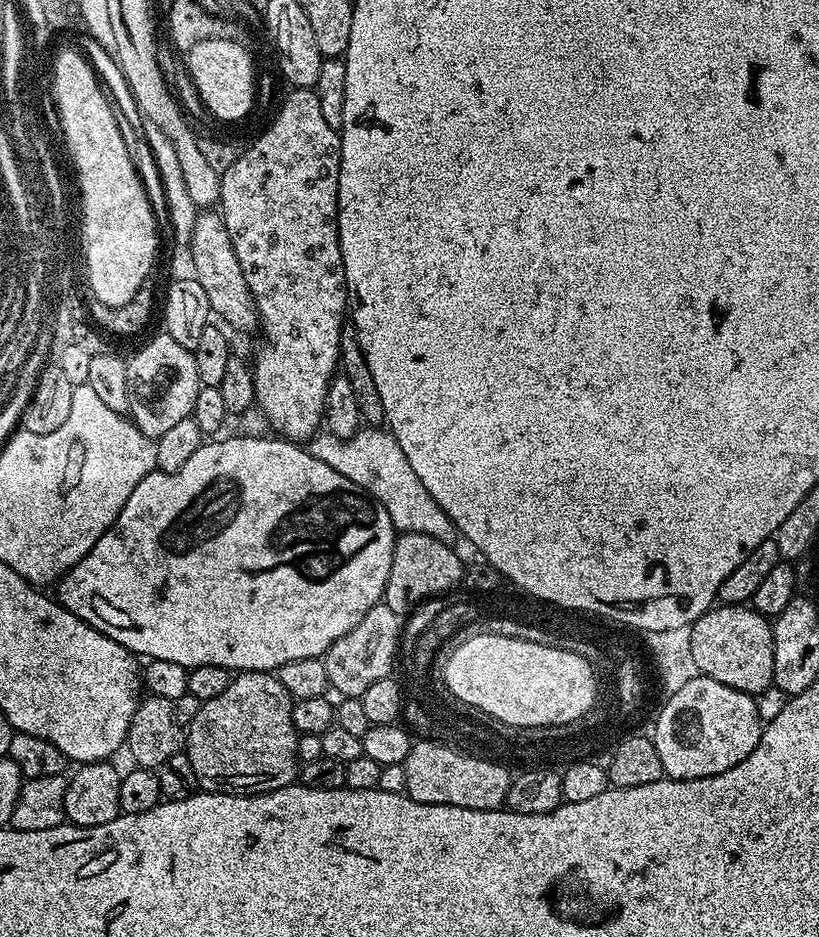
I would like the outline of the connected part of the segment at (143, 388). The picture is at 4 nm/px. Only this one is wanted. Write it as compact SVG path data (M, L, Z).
M160 334L148 340L133 356L127 357L126 394L132 423L151 440L156 441L166 430L172 429L182 418L192 415L198 390L202 387L198 378L198 366L194 366L192 350L180 346L174 338Z

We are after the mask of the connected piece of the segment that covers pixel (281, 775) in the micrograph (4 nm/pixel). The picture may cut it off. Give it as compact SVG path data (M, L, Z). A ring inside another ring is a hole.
M271 671L241 672L228 681L218 698L201 703L198 714L186 726L186 751L201 792L225 792L231 796L255 796L288 788L298 780L298 733L292 721L294 701L286 686Z

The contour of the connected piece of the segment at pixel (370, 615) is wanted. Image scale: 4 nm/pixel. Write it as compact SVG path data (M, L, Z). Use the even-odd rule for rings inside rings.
M383 602L375 604L350 630L350 634L342 634L338 642L334 642L323 654L324 665L326 666L326 678L333 689L340 691L341 697L359 698L368 687L374 686L382 678L392 676L392 663L396 660L396 648L401 647L402 635L400 636L400 624L402 617L394 614L390 606Z

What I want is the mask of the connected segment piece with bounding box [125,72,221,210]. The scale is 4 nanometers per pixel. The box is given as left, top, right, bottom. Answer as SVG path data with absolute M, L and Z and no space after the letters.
M127 72L125 79L129 84L130 90L133 92L141 115L146 120L154 122L166 134L168 140L172 142L176 157L178 157L178 162L180 163L180 169L184 175L184 183L192 202L200 210L215 207L220 199L221 175L203 157L199 137L197 133L194 134L191 126L186 122L175 98L167 86L167 79L156 76L156 72Z

